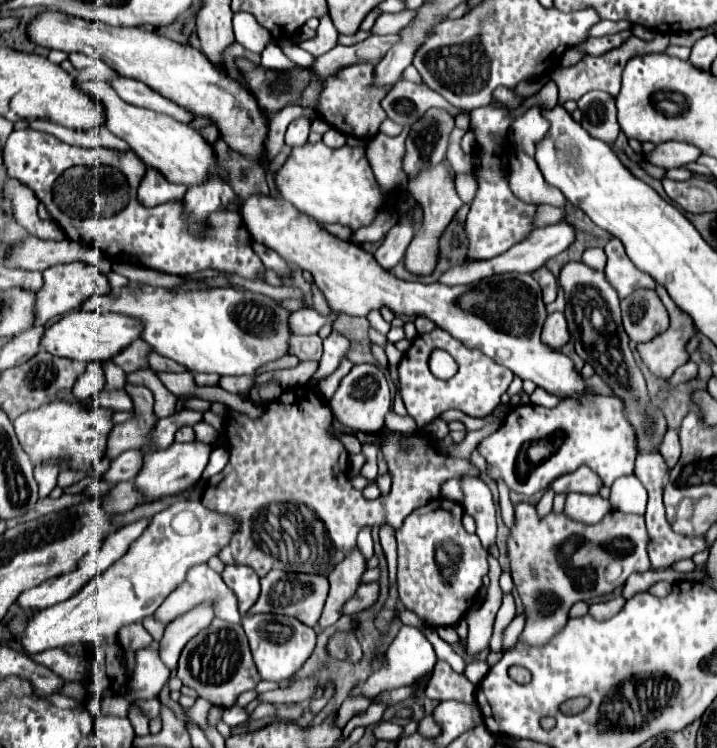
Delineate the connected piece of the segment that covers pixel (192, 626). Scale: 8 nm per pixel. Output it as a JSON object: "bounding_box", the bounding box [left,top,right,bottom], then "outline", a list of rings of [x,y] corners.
{"bounding_box":[160,602,214,670],"outline":[[[202,602],[194,606],[192,610],[184,612],[182,616],[174,618],[164,632],[164,638],[160,642],[160,658],[164,664],[172,670],[178,662],[178,656],[186,642],[194,638],[200,630],[204,630],[210,622],[214,620],[214,604],[212,602]]]}

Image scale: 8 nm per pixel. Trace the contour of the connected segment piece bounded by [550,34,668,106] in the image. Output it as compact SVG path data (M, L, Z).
M656 34L656 38L652 42L646 42L646 40L640 40L640 38L632 36L620 48L614 48L614 50L610 50L606 54L600 54L600 56L586 56L576 66L554 70L550 76L556 82L558 92L560 92L558 94L558 104L562 106L568 100L578 100L590 90L604 90L604 92L616 96L618 90L620 90L620 76L622 76L622 70L624 70L626 62L634 56L644 56L644 54L650 54L650 52L664 52L666 46L668 46L668 36L666 34Z

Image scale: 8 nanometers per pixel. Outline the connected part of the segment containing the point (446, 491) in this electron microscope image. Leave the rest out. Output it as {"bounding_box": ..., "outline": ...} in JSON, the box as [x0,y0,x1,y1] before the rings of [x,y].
{"bounding_box":[440,478,462,502],"outline":[[[456,478],[444,482],[440,494],[442,494],[444,498],[450,498],[450,500],[456,500],[456,502],[462,502],[462,490],[460,490],[460,484],[458,484]]]}

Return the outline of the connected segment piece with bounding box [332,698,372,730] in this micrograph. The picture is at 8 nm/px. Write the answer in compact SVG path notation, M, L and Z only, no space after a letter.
M346 698L344 702L342 702L342 706L340 706L340 710L336 712L336 716L334 716L334 726L336 728L344 728L346 726L346 722L356 714L356 712L360 712L360 710L366 710L368 706L370 706L370 698Z

